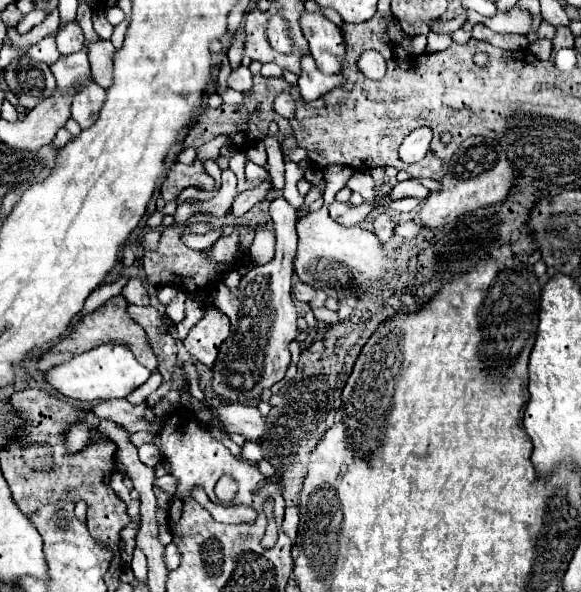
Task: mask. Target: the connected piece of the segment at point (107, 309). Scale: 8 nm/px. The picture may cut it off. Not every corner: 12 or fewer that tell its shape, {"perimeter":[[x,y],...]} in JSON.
{"perimeter":[[122,295],[105,301],[71,335],[43,351],[37,369],[119,343],[155,373],[158,362]]}

